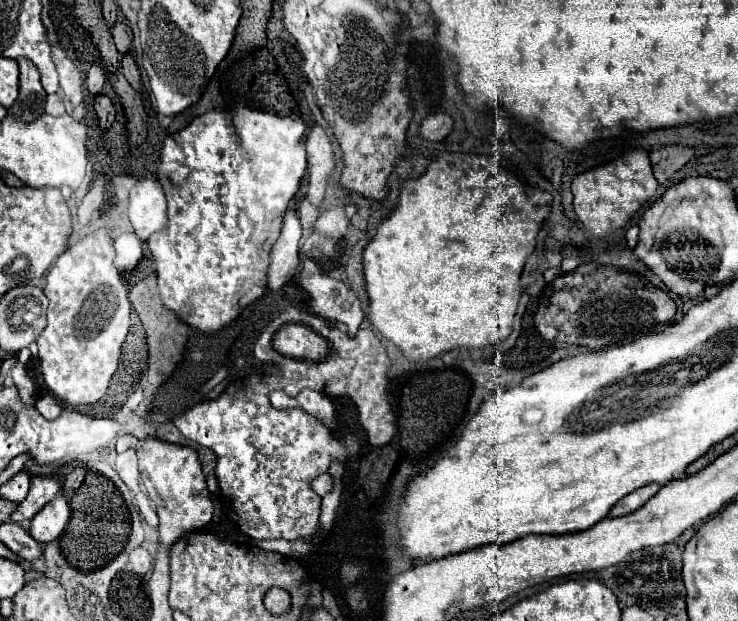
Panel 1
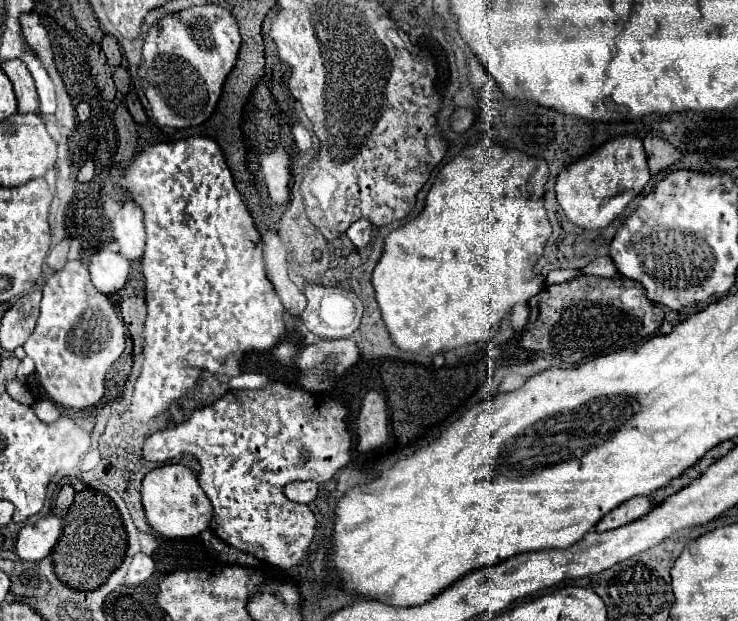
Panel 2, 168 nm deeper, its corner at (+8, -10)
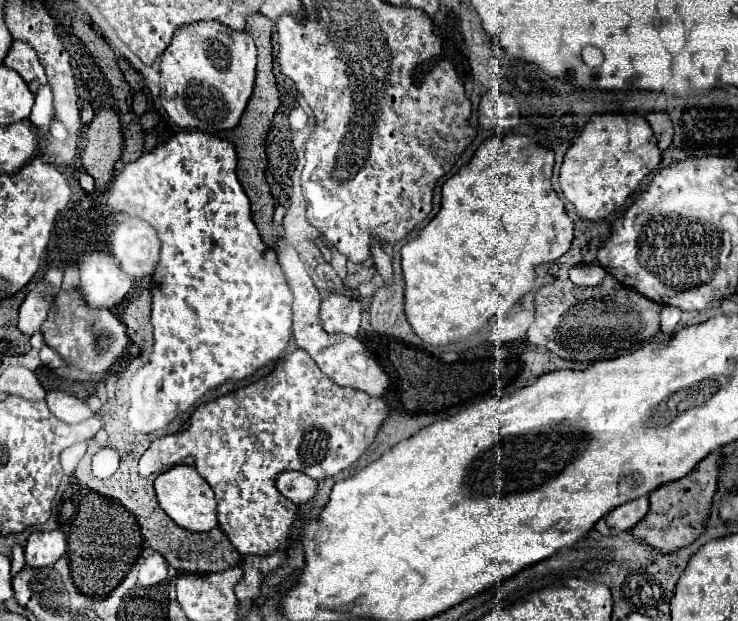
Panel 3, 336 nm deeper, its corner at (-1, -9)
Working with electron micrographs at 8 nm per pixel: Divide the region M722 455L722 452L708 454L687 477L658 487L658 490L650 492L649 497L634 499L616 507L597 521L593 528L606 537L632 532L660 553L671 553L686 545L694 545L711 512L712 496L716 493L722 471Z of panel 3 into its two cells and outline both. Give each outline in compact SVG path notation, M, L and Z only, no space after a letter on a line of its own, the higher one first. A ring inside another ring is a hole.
M722 452L708 454L687 477L651 491L648 497L650 510L646 517L631 529L633 535L660 553L671 553L686 545L694 545L711 512L712 496L716 493L716 485L722 471L722 455Z
M647 496L634 499L610 511L610 514L597 521L593 528L606 537L622 535L623 532L631 532L634 525L646 517L649 510L650 501Z

